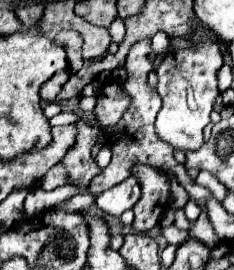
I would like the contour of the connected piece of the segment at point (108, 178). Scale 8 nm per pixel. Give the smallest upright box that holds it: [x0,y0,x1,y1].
[55,38,218,248]

